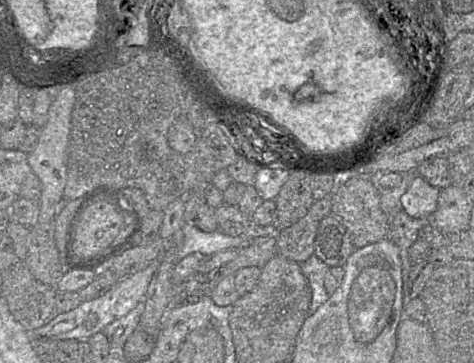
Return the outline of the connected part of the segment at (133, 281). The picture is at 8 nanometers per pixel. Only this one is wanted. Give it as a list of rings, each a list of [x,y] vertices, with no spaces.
[[[160,258],[158,261],[151,262],[145,269],[119,279],[104,295],[84,301],[74,310],[58,314],[48,324],[29,332],[31,339],[51,337],[59,340],[87,341],[92,335],[102,332],[111,322],[128,314],[139,302],[144,300],[148,287],[159,267]]]

